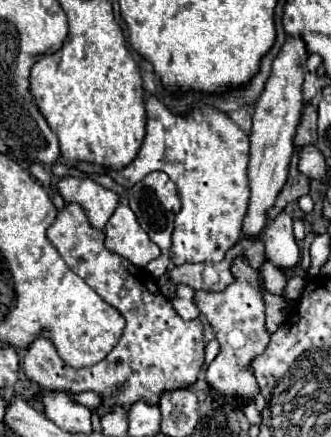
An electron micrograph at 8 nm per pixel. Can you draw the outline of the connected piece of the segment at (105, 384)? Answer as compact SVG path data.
M66 203L48 229L48 239L58 249L66 265L124 317L124 335L106 359L84 369L68 367L56 353L54 343L46 337L38 337L24 357L26 377L36 381L44 391L100 393L104 397L104 403L98 409L100 415L110 411L114 405L132 405L138 399L158 403L164 389L190 387L198 379L204 363L202 323L198 319L182 321L170 301L160 293L156 279L144 277L144 271L134 267L126 257L108 251L104 247L104 237L104 231L90 225L78 203Z

